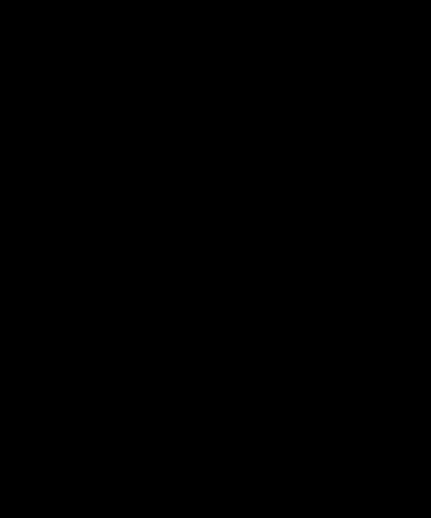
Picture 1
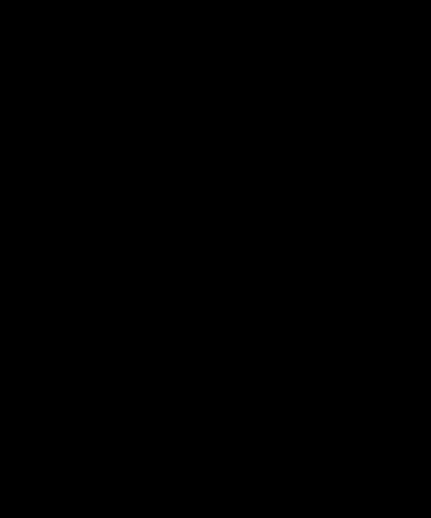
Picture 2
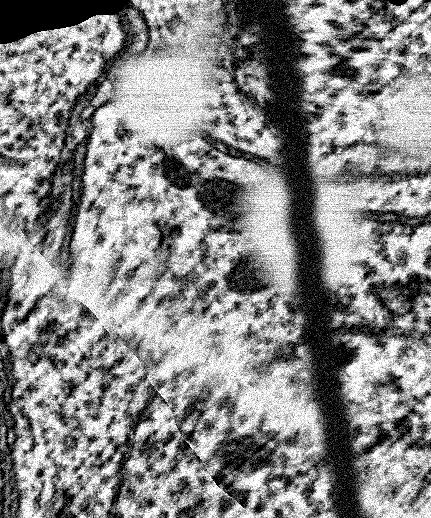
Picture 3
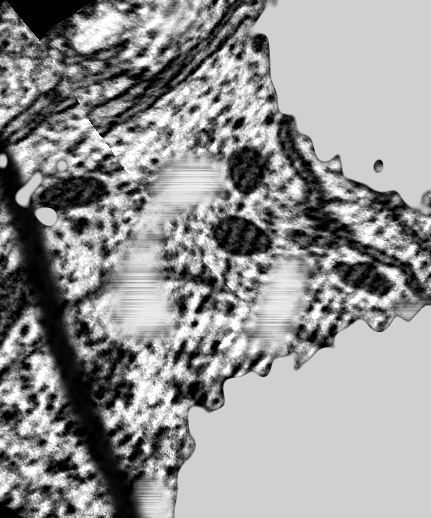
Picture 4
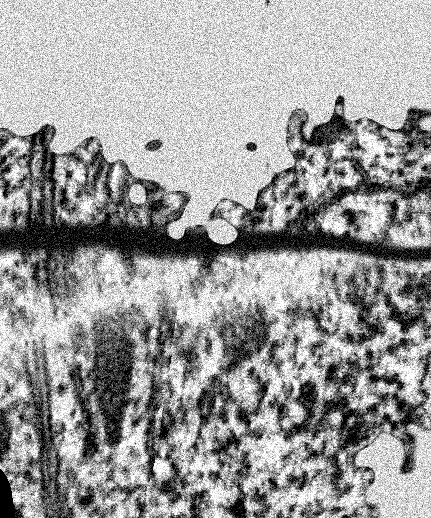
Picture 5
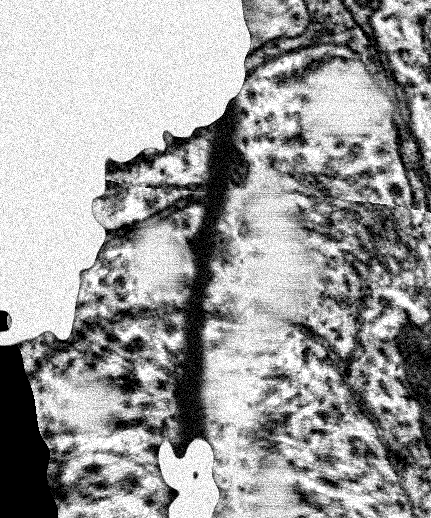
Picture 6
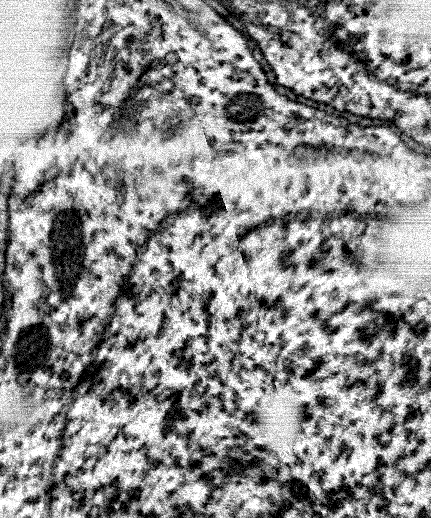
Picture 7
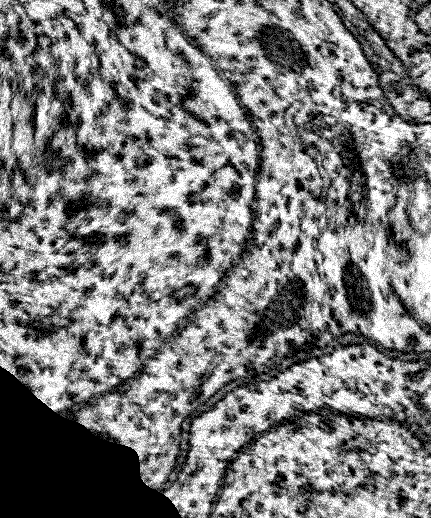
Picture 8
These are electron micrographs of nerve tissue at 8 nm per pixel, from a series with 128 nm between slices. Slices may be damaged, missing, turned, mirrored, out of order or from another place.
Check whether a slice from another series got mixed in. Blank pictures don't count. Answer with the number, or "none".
none

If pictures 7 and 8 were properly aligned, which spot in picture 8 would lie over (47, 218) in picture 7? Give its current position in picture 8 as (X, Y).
(318, 57)

